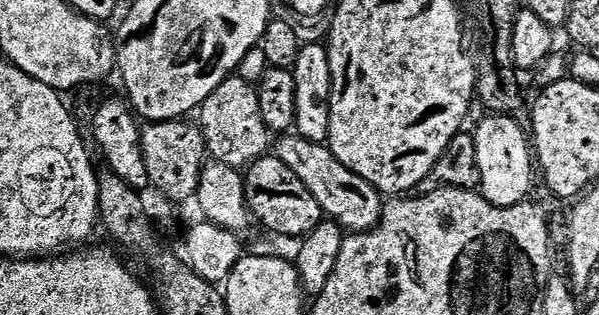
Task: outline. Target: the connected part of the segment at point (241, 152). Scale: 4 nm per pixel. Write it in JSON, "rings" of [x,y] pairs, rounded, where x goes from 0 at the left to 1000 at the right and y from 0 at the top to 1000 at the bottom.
{"rings":[[[402,238],[386,241],[372,263],[366,263],[366,276],[359,276],[359,289],[352,289],[347,314],[336,330],[332,368],[336,368],[332,406],[342,432],[342,470],[354,508],[391,530],[414,530],[451,483],[452,425],[446,390],[439,390],[439,352],[432,333],[429,270],[424,260],[407,257]]]}

